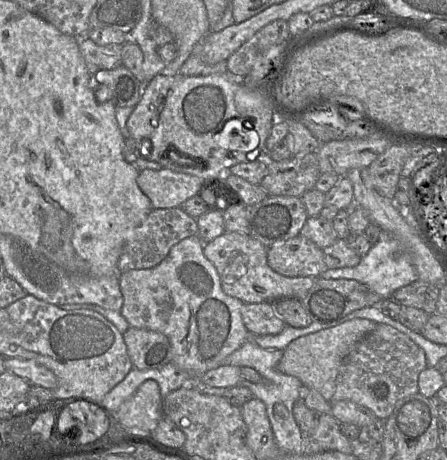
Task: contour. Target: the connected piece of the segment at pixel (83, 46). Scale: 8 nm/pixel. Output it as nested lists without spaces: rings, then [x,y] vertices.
[[[87,36],[79,38],[78,44],[90,75],[95,75],[99,70],[110,70],[122,65],[121,44],[100,46]]]

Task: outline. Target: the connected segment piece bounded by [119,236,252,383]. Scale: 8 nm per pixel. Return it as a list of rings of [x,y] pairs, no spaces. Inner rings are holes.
[[[191,236],[173,246],[167,257],[149,269],[133,269],[119,275],[123,296],[120,313],[130,327],[147,329],[164,334],[170,341],[172,362],[189,376],[190,383],[199,382],[200,377],[251,339],[251,333],[243,323],[244,303],[224,293],[219,274],[203,253],[204,243],[198,236]]]

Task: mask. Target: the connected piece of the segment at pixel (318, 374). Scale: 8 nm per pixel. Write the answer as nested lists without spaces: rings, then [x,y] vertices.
[[[355,318],[337,326],[301,336],[283,350],[277,369],[298,378],[303,385],[316,390],[325,400],[330,401],[335,392],[340,363],[356,343],[376,327],[376,324],[365,318]]]

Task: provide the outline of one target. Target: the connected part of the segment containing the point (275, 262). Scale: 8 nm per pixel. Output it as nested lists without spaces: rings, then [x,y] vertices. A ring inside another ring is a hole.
[[[301,234],[268,248],[267,261],[273,271],[286,277],[318,278],[328,270],[323,250]]]

